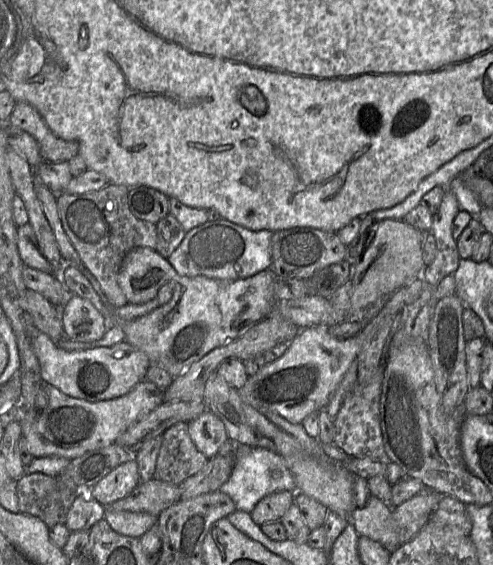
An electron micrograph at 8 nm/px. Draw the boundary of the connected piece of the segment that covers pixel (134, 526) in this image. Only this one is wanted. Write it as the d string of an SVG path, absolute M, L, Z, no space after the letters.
M106 509L104 519L118 534L140 538L151 527L157 524L158 517L142 512Z

